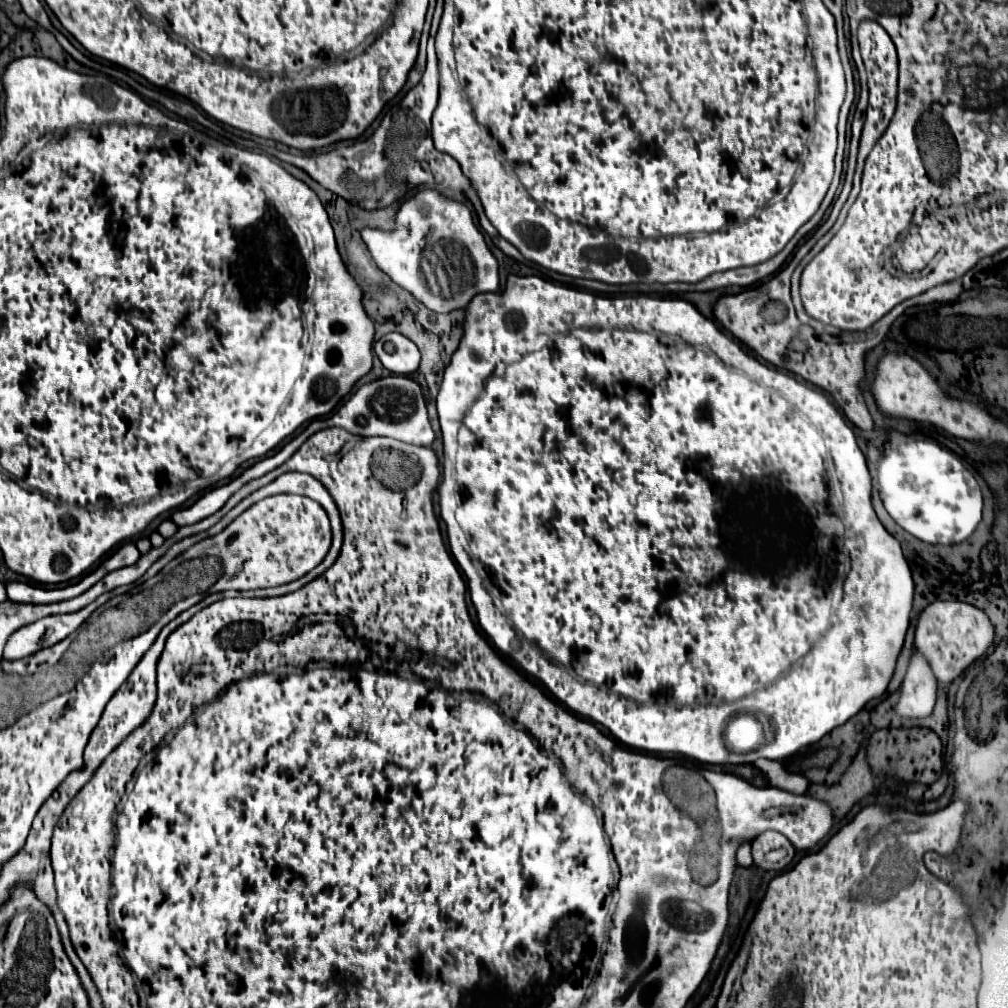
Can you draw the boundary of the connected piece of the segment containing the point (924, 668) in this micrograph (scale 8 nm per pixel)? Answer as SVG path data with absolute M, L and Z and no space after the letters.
M913 649L909 659L909 667L905 679L899 689L899 701L895 705L895 713L907 719L929 717L937 703L939 681L919 649Z

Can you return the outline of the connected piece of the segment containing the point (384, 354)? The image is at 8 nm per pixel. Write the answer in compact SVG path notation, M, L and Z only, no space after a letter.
M387 333L379 341L375 341L373 347L383 367L395 375L409 375L419 367L421 355L417 345L401 333Z

